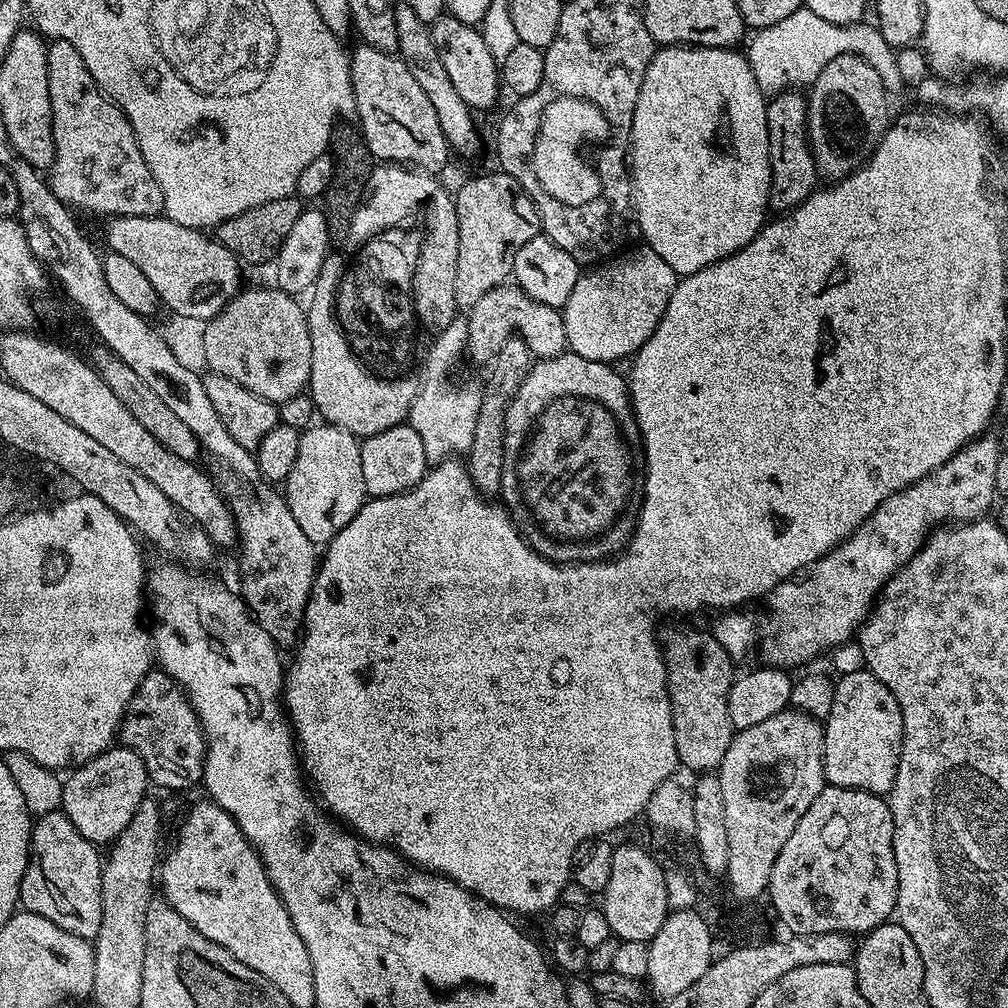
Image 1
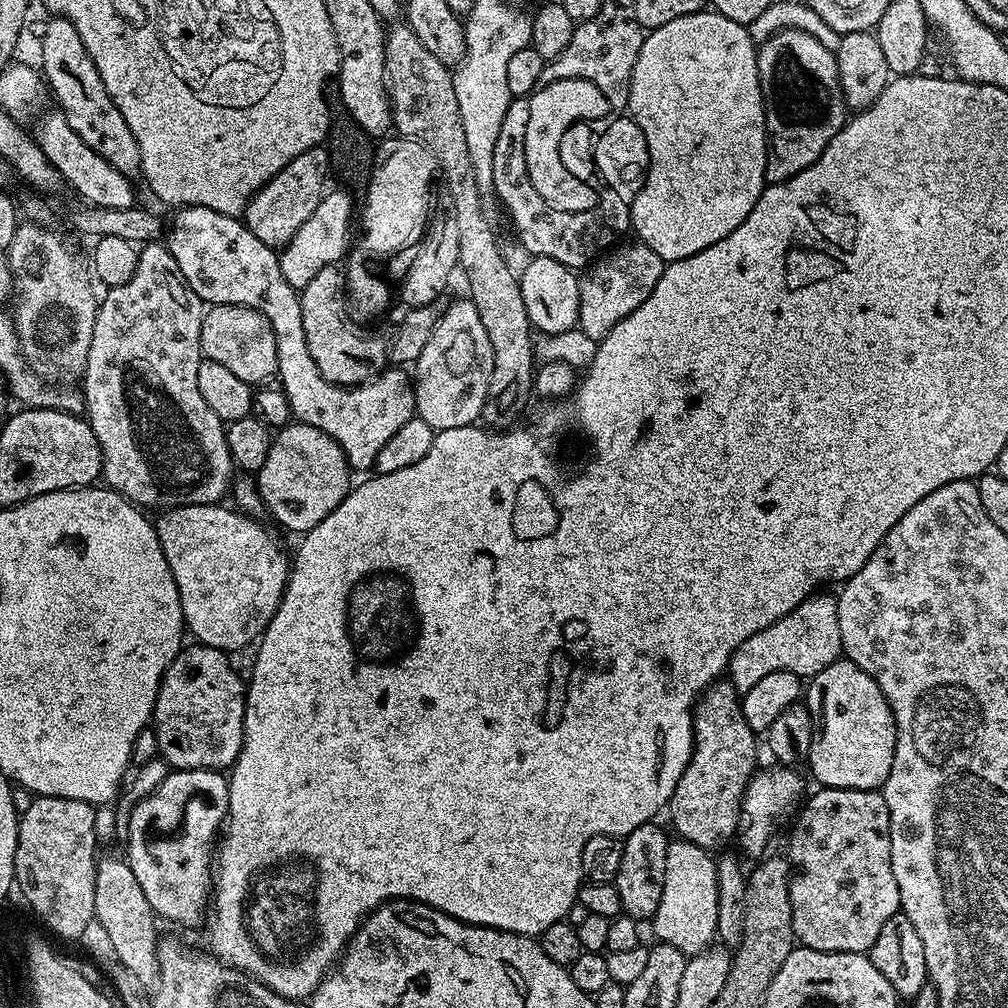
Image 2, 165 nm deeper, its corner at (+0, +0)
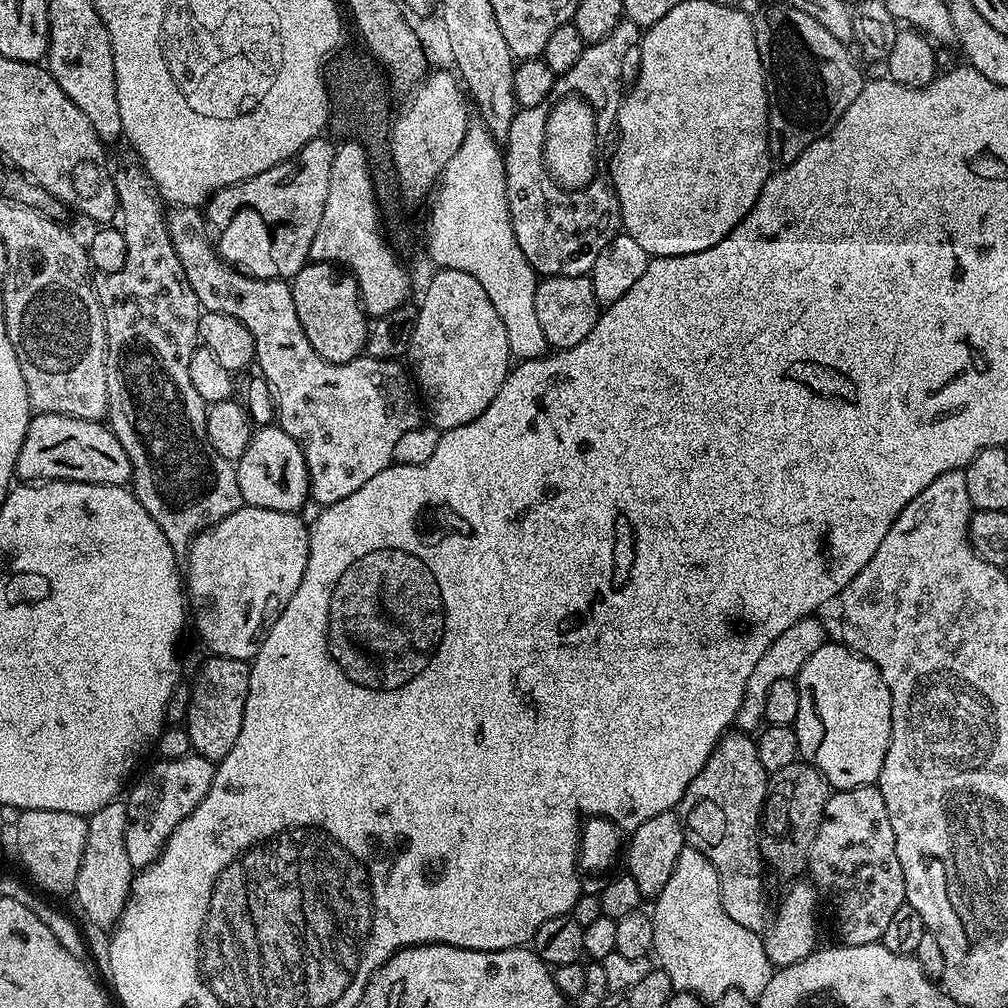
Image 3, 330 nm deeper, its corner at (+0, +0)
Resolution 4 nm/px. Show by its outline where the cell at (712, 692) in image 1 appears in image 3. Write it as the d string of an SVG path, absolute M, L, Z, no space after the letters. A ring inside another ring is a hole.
M729 730L716 743L706 766L686 786L686 794L678 805L678 815L684 824L684 839L697 848L716 867L718 883L721 886L722 907L726 914L763 937L765 952L769 962L776 968L785 968L794 962L802 962L810 953L816 951L816 900L818 893L811 883L796 884L784 896L776 916L764 897L764 872L766 865L760 854L760 817L764 810L764 800L768 796L770 773L758 762L756 741L749 733Z

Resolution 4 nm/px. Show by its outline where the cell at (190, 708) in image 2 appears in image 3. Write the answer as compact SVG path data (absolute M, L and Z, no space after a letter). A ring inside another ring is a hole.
M209 655L208 661L200 668L196 681L191 681L192 697L190 698L186 727L190 734L192 752L198 756L205 756L208 760L219 762L234 750L234 742L238 742L238 730L242 730L242 718L246 710L246 694L250 686L248 677L249 665L242 660L226 658L225 656Z

